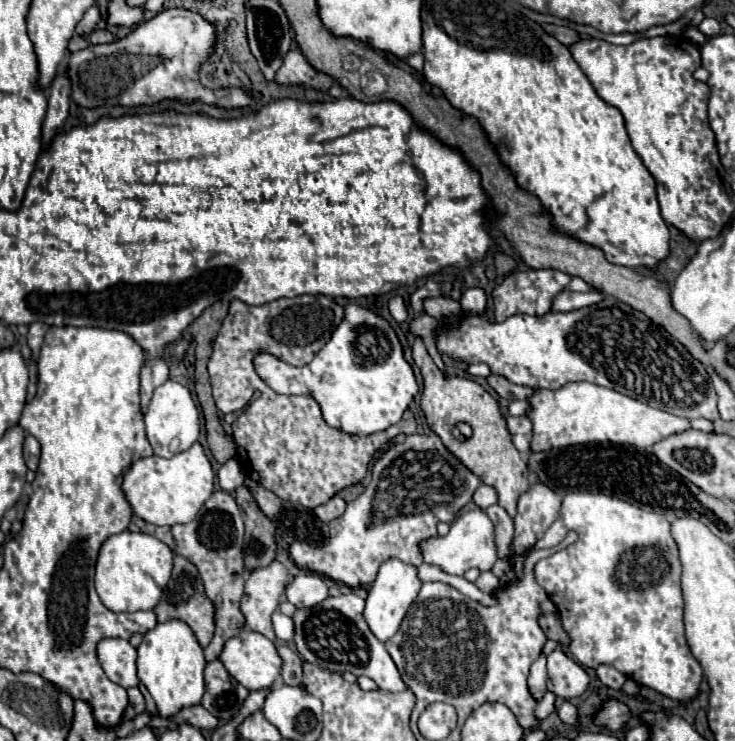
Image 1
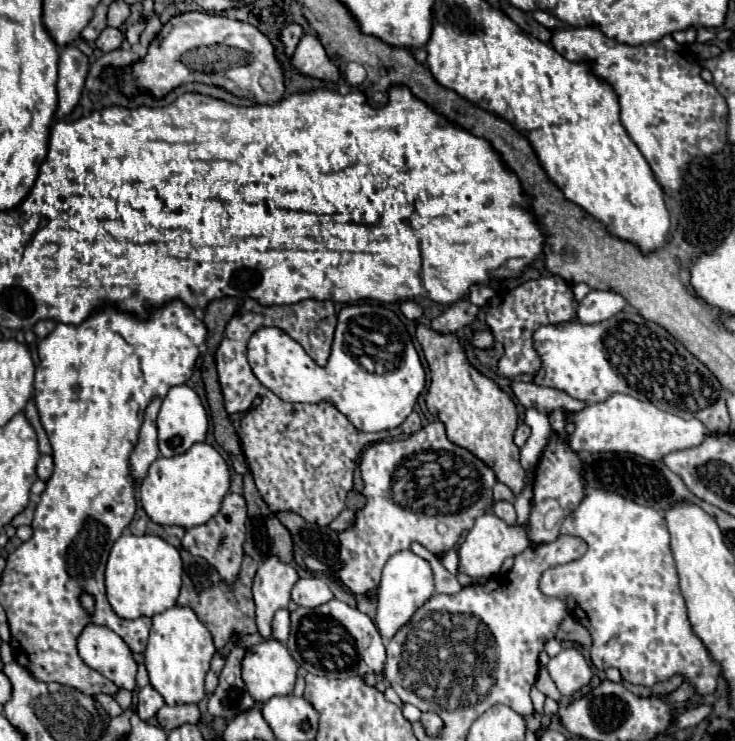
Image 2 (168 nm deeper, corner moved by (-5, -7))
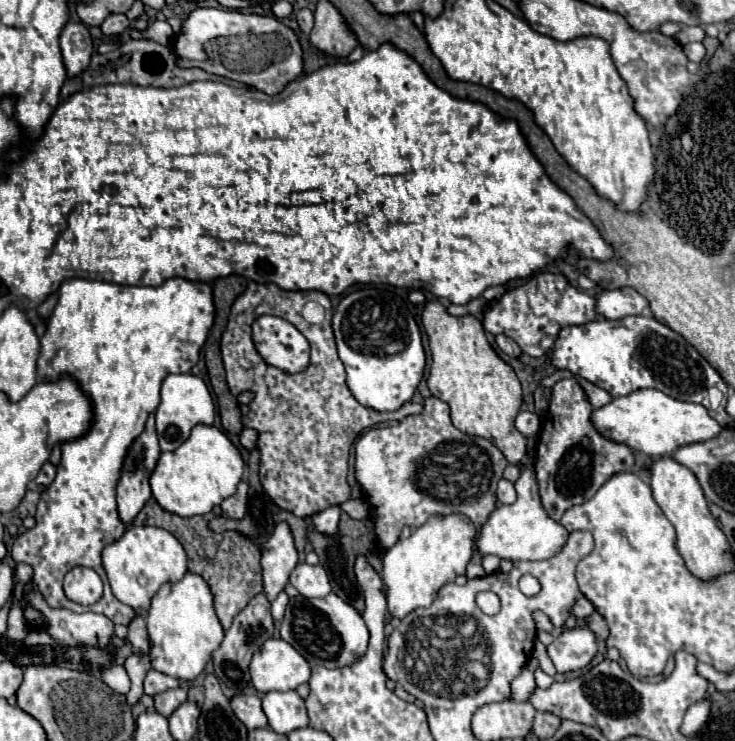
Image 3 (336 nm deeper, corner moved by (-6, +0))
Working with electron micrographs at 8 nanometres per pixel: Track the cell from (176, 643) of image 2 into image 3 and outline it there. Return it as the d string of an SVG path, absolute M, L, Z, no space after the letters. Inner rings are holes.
M187 571L181 581L163 585L147 611L147 631L153 667L165 675L193 681L205 669L211 653L223 641L223 627L219 625L213 593L207 581L203 581L203 577L197 573Z

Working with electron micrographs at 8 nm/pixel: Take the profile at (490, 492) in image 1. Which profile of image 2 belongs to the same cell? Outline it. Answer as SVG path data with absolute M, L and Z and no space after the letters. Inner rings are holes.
M496 482L496 484L494 484L494 502L498 502L498 500L514 502L514 494L510 492L510 488L508 488L508 486L504 486L504 484L500 484L500 482Z

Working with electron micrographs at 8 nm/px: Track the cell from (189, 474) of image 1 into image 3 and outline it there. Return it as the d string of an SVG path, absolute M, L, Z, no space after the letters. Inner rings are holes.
M195 425L191 437L171 453L161 453L151 475L151 489L157 503L175 515L205 515L237 491L245 461L233 441L213 425Z

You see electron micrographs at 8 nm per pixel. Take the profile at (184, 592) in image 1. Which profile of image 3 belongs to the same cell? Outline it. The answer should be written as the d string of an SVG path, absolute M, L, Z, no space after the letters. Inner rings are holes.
M155 499L147 501L143 511L135 517L135 525L155 525L163 527L169 533L173 533L181 545L185 547L185 553L189 557L189 571L199 573L207 579L213 595L215 595L215 611L219 615L219 621L223 629L227 629L233 621L233 617L257 595L263 591L261 583L261 549L243 533L239 531L225 531L225 533L213 533L207 523L213 517L213 513L221 513L219 507L215 507L209 515L197 515L197 517L179 517L175 513L165 511Z

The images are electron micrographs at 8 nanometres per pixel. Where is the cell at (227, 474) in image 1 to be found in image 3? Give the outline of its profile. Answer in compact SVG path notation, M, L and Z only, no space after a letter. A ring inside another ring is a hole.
M243 427L243 431L239 433L239 439L241 439L241 445L245 447L245 449L253 449L255 447L255 441L257 441L257 433L255 433L255 429L251 429L251 427Z

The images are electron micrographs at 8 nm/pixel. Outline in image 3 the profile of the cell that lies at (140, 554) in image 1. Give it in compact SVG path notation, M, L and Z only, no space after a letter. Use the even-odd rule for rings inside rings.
M131 525L123 537L103 549L103 567L109 577L113 595L133 607L135 611L147 611L153 595L163 583L181 581L187 573L187 555L183 545L161 527L135 527Z

